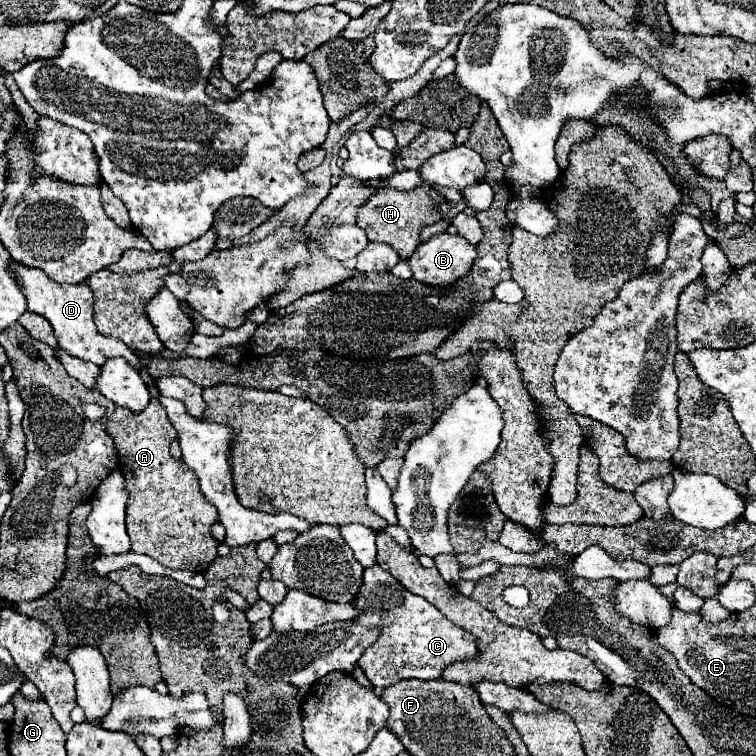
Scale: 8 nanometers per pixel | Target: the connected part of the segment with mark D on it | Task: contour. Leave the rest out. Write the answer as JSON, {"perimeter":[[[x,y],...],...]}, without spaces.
{"perimeter":[[[15,261],[11,263],[11,271],[15,271],[19,275],[19,281],[23,285],[23,293],[27,297],[29,311],[43,315],[51,323],[55,337],[59,339],[59,347],[65,353],[71,353],[73,357],[83,359],[83,361],[91,361],[99,367],[107,359],[123,357],[133,369],[137,369],[137,371],[141,369],[139,357],[135,357],[135,353],[127,345],[123,345],[123,341],[97,333],[97,327],[93,323],[95,297],[93,297],[93,291],[87,283],[83,283],[83,285],[55,285],[55,281],[51,281],[45,273],[37,273],[37,269],[27,269],[25,265],[15,265]]]}

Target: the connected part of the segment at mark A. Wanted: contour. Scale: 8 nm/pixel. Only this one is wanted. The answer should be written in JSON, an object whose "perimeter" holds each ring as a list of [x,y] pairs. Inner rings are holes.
{"perimeter":[[[151,399],[143,413],[131,413],[125,407],[117,407],[107,419],[107,433],[113,437],[125,485],[129,491],[127,501],[127,533],[131,537],[131,551],[153,557],[165,567],[187,569],[201,573],[217,557],[217,541],[209,535],[209,527],[217,521],[215,507],[199,493],[199,481],[195,473],[181,461],[169,455],[169,443],[177,439],[173,425],[167,419],[163,405],[157,399]]]}

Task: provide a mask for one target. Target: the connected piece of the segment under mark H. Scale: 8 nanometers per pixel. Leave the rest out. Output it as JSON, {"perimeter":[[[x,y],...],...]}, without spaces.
{"perimeter":[[[381,187],[357,213],[357,225],[361,229],[365,229],[369,241],[379,241],[379,243],[387,243],[391,245],[401,259],[409,259],[411,253],[417,249],[419,245],[419,233],[423,227],[433,225],[437,221],[441,221],[441,213],[439,213],[439,205],[441,205],[443,197],[433,189],[433,187],[423,187],[423,197],[421,197],[421,189],[413,189],[413,191],[399,191],[399,189],[391,189],[391,187]]]}

